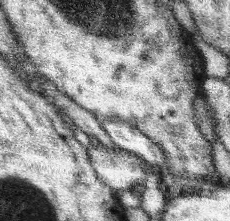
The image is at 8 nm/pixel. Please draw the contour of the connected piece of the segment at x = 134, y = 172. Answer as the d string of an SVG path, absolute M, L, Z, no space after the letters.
M101 144L86 147L87 156L97 176L114 191L132 188L147 178L145 160L126 149L111 150Z

